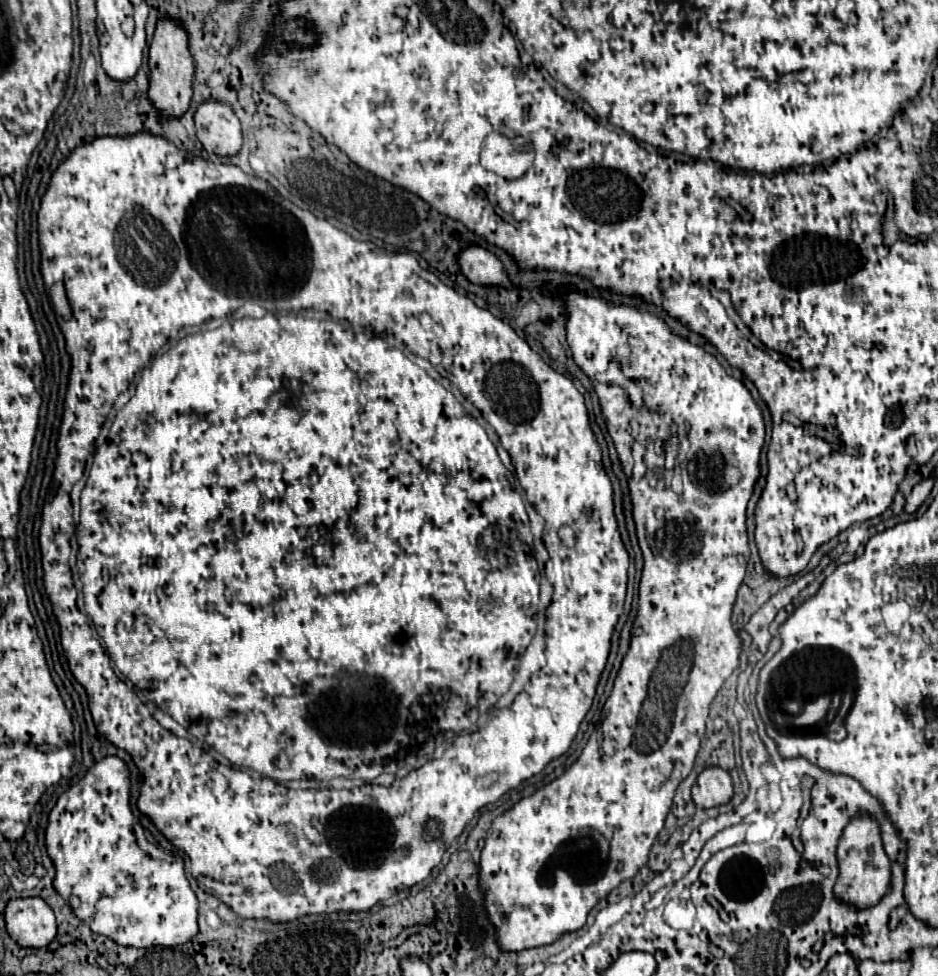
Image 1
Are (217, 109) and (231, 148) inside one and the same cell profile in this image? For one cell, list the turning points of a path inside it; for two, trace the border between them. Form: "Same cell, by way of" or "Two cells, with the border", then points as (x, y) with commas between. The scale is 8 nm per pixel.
Same cell, by way of (221, 131)

